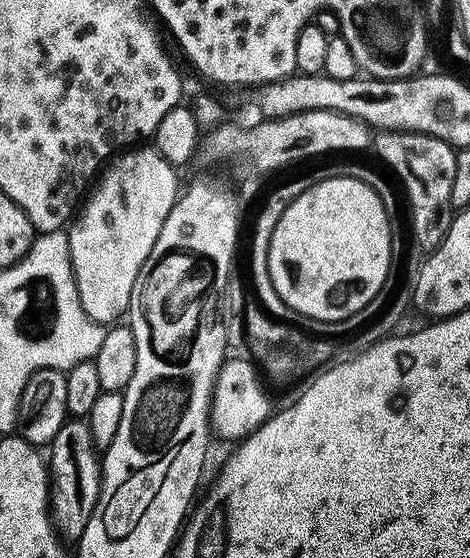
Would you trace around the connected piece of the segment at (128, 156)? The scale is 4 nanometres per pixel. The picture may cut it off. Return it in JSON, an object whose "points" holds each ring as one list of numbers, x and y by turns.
{"points":[[152,146,122,150,100,172,83,206,68,224,79,301,83,301,87,317,96,323,116,324,117,318,128,312,135,277,139,277,139,269,143,269,143,261,147,261,147,253,151,253,151,245,155,245,155,237,159,237,159,229,163,229,163,221,167,221,177,200,177,173,178,168]]}

